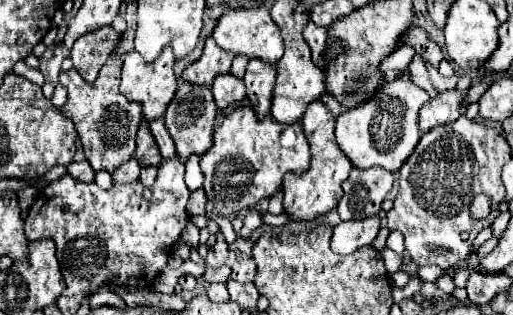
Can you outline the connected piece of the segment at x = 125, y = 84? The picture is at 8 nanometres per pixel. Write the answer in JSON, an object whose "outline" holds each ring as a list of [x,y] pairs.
{"outline":[[[169,47],[163,49],[163,53],[151,63],[143,61],[143,57],[139,57],[137,51],[131,51],[131,53],[125,55],[125,61],[123,61],[123,67],[121,67],[121,93],[129,101],[139,101],[143,105],[143,117],[147,121],[163,117],[169,101],[175,95],[177,79],[175,79],[175,73],[173,73],[173,63],[175,63],[175,55]]]}

